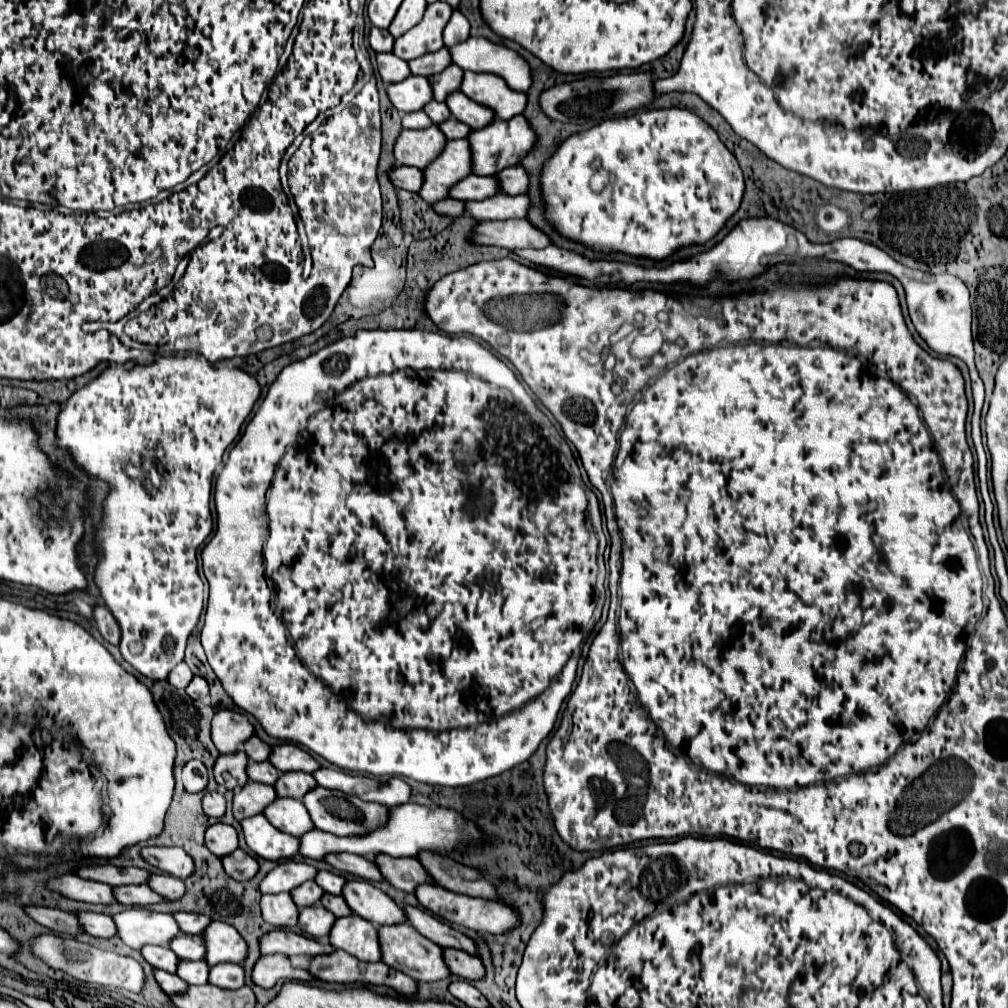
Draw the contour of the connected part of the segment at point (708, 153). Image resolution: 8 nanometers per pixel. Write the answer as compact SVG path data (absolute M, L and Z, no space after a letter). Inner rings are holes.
M672 107L608 119L568 137L544 165L542 191L546 219L564 237L576 239L602 253L620 251L636 257L664 259L680 247L712 239L740 207L744 179L736 157L722 145L716 131L694 113ZM600 167L614 175L614 183L594 193L590 189L590 177Z

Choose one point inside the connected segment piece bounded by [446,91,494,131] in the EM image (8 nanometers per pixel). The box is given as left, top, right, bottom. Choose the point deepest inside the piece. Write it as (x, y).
(477, 116)

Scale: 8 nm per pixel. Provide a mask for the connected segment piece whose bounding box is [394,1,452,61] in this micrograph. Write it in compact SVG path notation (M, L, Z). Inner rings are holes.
M436 1L428 5L424 19L418 27L412 27L406 35L398 37L394 43L394 55L404 61L416 59L424 53L432 53L444 47L442 31L452 15L452 7L444 1Z

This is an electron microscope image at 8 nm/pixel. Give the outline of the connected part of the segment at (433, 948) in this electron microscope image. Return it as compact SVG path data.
M410 923L380 927L378 933L380 933L380 947L382 947L382 961L386 965L390 965L392 969L406 973L414 981L426 981L426 983L434 983L434 981L446 979L450 975L450 969L444 961L442 947L438 947L430 939L422 937Z

